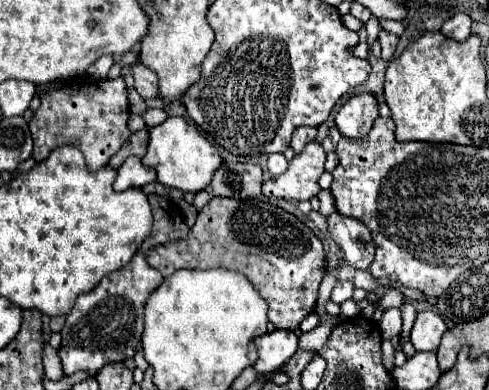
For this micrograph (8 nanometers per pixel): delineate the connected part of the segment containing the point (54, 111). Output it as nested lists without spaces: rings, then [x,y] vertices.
[[[87,76],[77,80],[55,80],[53,84],[37,86],[37,96],[41,98],[39,110],[29,122],[33,136],[33,158],[37,162],[45,160],[49,152],[57,146],[77,146],[85,160],[87,168],[97,170],[109,162],[109,158],[127,142],[131,136],[127,128],[129,120],[129,102],[127,86],[119,76],[115,80],[91,80]]]

